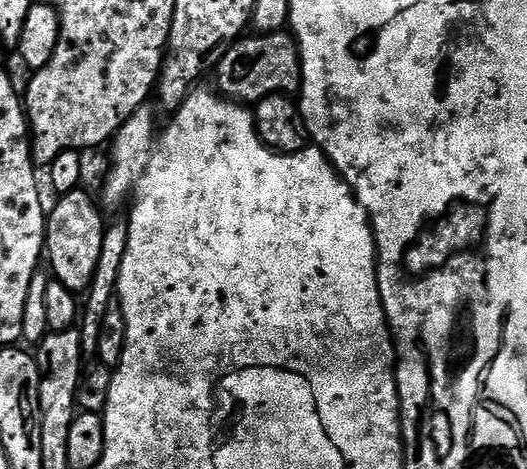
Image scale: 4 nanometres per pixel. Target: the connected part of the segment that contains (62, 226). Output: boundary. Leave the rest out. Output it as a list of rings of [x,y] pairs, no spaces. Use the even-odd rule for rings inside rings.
[[[86,188],[61,195],[57,201],[54,207],[52,205],[49,207],[46,216],[44,254],[48,262],[50,258],[49,269],[56,281],[64,284],[64,288],[75,292],[89,291],[92,280],[96,276],[97,265],[100,264],[107,223],[102,222],[102,214],[94,207],[94,198]]]

